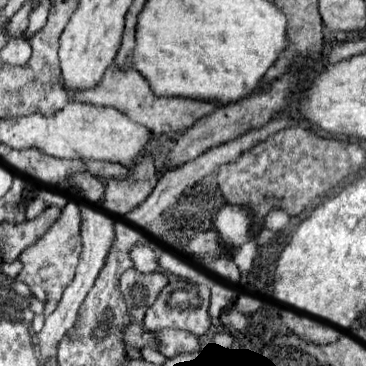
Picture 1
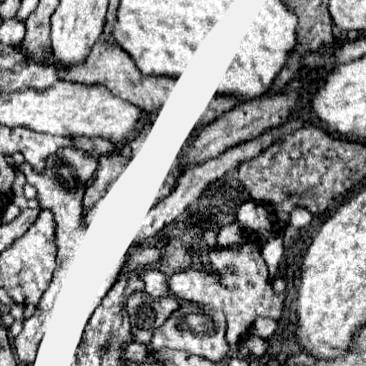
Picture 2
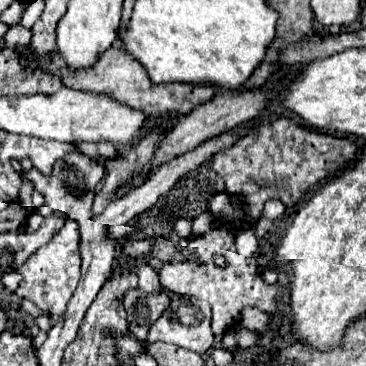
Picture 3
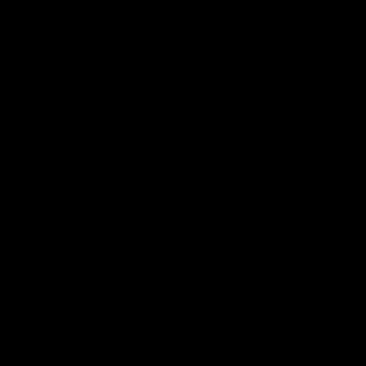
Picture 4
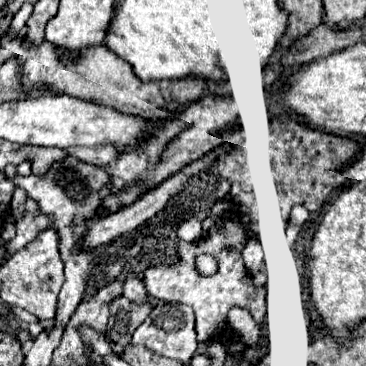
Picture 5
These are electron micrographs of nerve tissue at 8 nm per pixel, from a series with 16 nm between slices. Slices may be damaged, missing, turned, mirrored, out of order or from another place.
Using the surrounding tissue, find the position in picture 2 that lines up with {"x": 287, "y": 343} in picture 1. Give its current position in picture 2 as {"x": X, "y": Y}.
{"x": 298, "y": 362}

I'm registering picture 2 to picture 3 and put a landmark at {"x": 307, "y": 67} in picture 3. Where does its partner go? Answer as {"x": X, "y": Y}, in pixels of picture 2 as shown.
{"x": 326, "y": 73}

